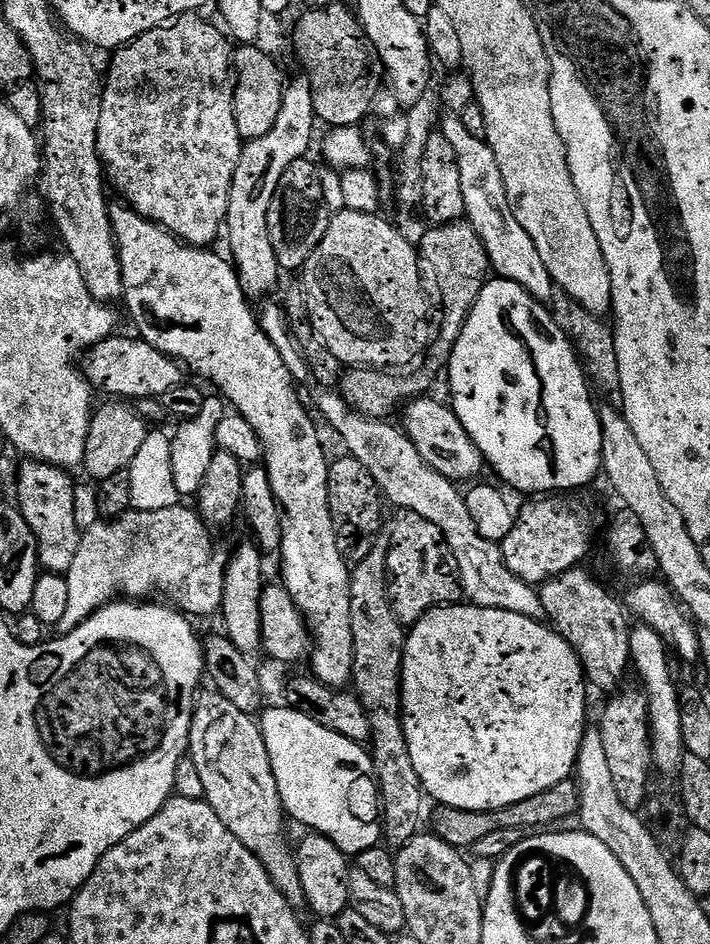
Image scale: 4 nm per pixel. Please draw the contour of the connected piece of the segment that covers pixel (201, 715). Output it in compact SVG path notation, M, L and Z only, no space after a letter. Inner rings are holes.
M215 690L201 691L192 709L192 725L190 726L190 738L188 739L187 755L190 764L196 767L196 776L204 787L203 799L218 814L222 826L246 846L262 862L270 882L286 898L286 902L293 910L305 907L304 894L302 892L302 878L298 876L296 854L293 845L288 845L288 832L284 829L286 813L282 806L282 798L278 794L278 782L274 782L274 770L270 770L270 754L266 754L266 742L260 733L259 723L253 717L248 716L234 702L228 702L222 694Z

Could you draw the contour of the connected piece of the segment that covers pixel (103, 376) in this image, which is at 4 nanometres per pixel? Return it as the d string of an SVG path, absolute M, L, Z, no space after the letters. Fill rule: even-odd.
M113 334L89 348L82 360L82 371L88 383L97 393L105 392L105 397L119 398L124 402L136 400L155 401L166 390L174 390L176 384L183 384L186 372L179 360L154 350L145 340L132 336Z

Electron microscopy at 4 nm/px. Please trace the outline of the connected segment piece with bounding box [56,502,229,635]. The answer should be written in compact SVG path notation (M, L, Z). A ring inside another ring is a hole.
M181 502L156 511L131 508L120 516L93 521L88 525L82 533L72 567L65 573L68 607L56 627L61 635L73 632L88 616L122 597L142 600L155 589L160 592L176 591L176 564L184 564L188 571L187 615L192 618L216 616L221 611L229 557L216 549L212 541L213 529L204 523L195 507L188 505L187 508L186 504Z

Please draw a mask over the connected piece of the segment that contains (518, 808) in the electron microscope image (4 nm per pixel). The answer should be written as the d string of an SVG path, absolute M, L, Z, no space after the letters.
M569 778L558 782L558 786L550 786L550 790L542 790L542 794L533 794L523 802L514 802L514 806L506 806L502 810L486 810L485 812L458 810L457 807L439 805L432 818L431 829L442 841L459 850L471 849L483 837L488 837L494 830L548 830L559 820L568 820L577 815L578 784Z

